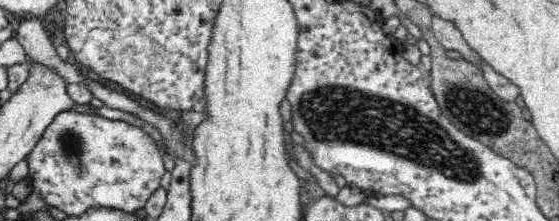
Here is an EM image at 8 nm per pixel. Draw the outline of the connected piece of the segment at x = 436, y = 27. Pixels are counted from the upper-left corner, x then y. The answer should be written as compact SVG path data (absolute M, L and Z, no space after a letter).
M432 16L432 34L447 51L463 52L463 59L480 65L481 57L467 45L459 28L452 22Z

